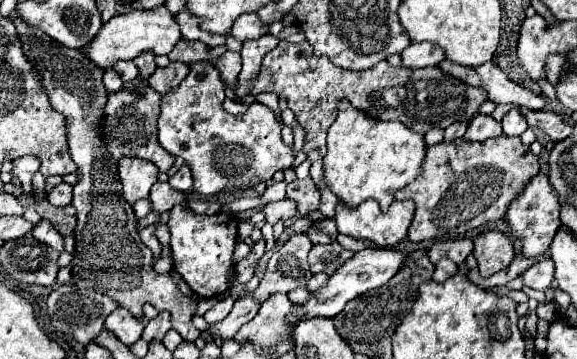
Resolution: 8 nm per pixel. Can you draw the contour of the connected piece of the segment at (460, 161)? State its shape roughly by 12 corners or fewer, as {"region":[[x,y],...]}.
{"region":[[521,138],[427,146],[411,242],[501,220],[539,174]]}

